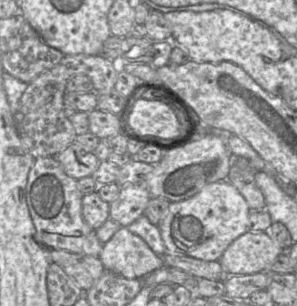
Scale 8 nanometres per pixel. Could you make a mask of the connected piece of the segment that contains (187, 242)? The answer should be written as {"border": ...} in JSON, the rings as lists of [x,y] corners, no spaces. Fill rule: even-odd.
{"border":[[[224,180],[206,185],[189,199],[171,202],[158,228],[168,253],[218,261],[229,245],[248,231],[250,213],[243,195]]]}

